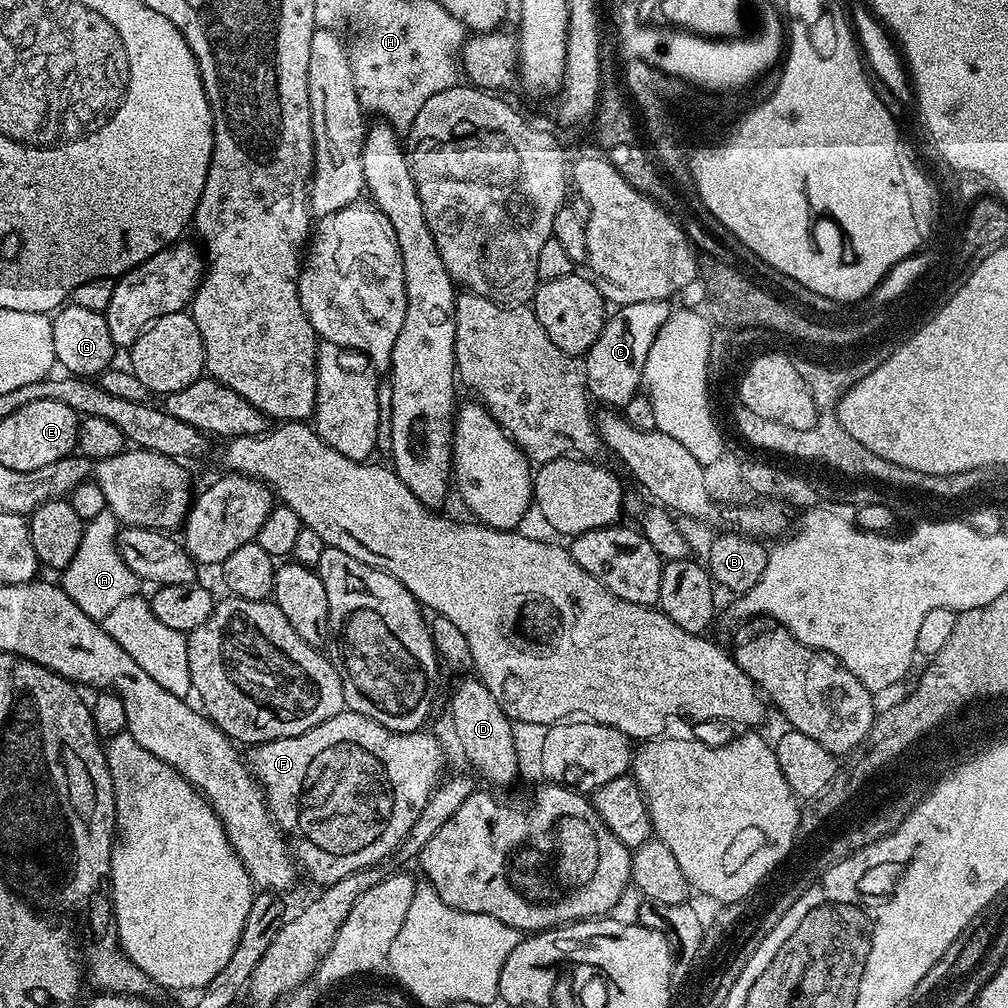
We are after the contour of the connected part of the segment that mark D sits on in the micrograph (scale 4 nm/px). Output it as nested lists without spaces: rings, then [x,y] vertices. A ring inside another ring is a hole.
[[[479,678],[471,679],[462,681],[452,696],[452,728],[456,731],[456,740],[460,743],[465,758],[472,763],[471,771],[477,777],[480,775],[488,784],[512,784],[520,772],[520,760],[516,757],[516,740],[512,737],[513,721],[509,720],[500,701],[494,698],[494,694],[490,694],[490,690],[486,690],[482,681]]]

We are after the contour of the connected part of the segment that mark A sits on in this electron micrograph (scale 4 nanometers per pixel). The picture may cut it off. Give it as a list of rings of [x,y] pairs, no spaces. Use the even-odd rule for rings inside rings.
[[[107,508],[92,520],[85,523],[82,542],[78,553],[63,569],[60,578],[64,592],[92,620],[103,621],[123,599],[139,593],[140,578],[122,561],[115,538],[119,533],[119,521]]]

